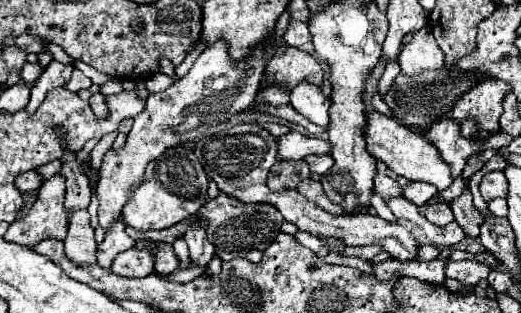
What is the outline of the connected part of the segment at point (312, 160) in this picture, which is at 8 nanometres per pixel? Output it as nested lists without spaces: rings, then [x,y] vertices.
[[[322,154],[322,156],[306,156],[304,160],[308,162],[310,170],[312,170],[312,172],[318,172],[318,174],[328,172],[328,170],[332,168],[332,164],[334,164],[334,160],[332,160],[330,154]]]

